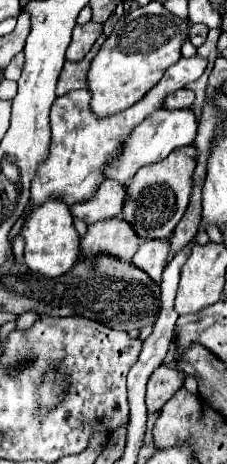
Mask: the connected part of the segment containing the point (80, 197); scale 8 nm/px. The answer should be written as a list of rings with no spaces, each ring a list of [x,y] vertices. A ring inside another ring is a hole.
[[[200,56],[180,58],[174,66],[166,70],[158,86],[154,86],[154,90],[150,90],[150,94],[142,98],[142,102],[136,102],[128,110],[114,116],[106,116],[106,118],[98,118],[90,110],[88,90],[72,90],[64,96],[58,96],[50,110],[50,128],[52,128],[50,154],[46,162],[38,168],[38,174],[32,180],[32,206],[30,206],[30,212],[24,216],[24,222],[30,218],[32,210],[36,210],[44,200],[54,198],[54,200],[66,202],[68,206],[90,200],[96,194],[98,186],[106,180],[106,176],[102,174],[104,166],[108,166],[110,162],[114,162],[114,158],[118,158],[130,132],[140,122],[144,122],[146,116],[150,116],[154,110],[162,108],[162,100],[166,98],[166,94],[172,94],[188,86],[188,82],[198,80],[204,68],[206,68],[206,60]]]

